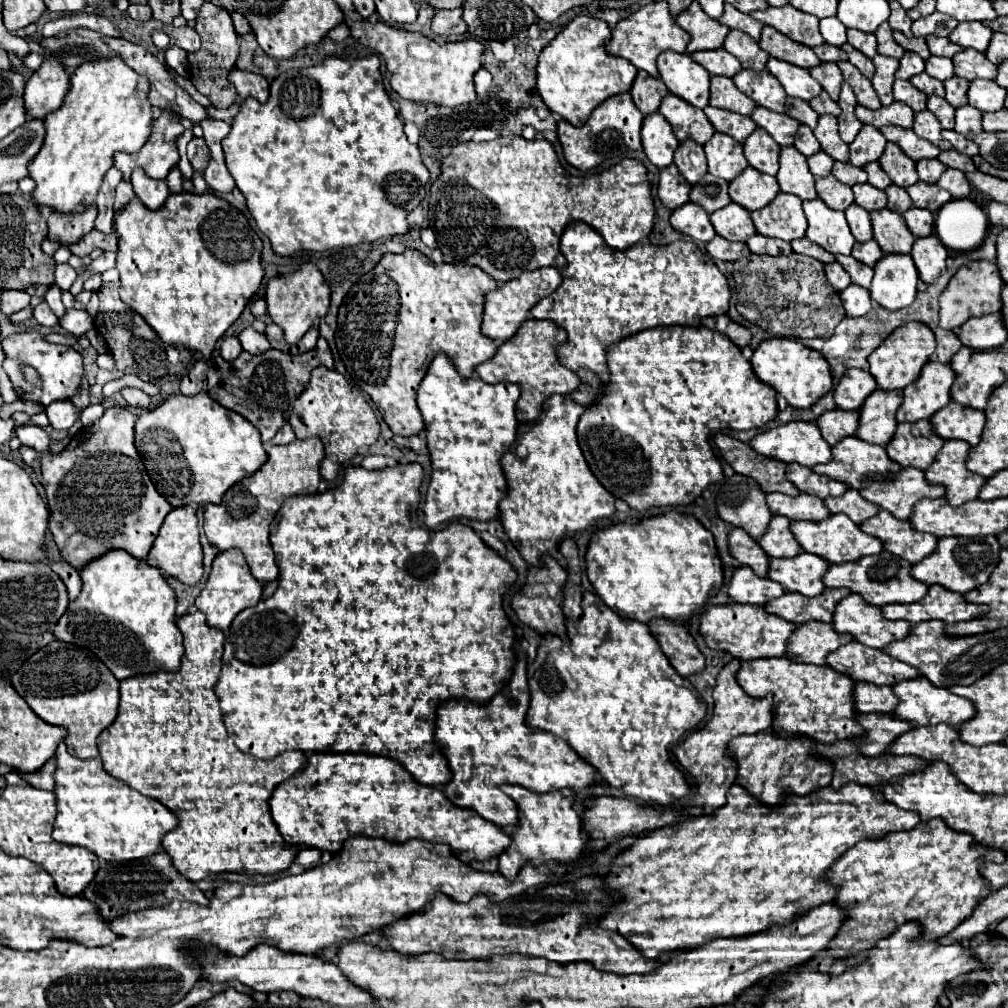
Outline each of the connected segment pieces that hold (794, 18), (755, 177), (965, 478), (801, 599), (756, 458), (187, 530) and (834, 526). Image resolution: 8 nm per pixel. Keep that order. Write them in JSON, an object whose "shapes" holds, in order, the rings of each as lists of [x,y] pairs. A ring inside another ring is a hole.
{"shapes":[[[[790,4],[780,6],[780,8],[766,8],[762,12],[752,12],[752,16],[756,20],[760,20],[762,24],[772,26],[778,32],[786,34],[788,38],[792,38],[800,44],[806,44],[810,48],[824,42],[820,30],[818,30],[818,18],[808,16],[808,14],[792,8]]],[[[748,166],[740,176],[730,182],[730,198],[736,204],[742,204],[746,210],[758,210],[768,206],[780,192],[776,178],[756,172]]],[[[946,440],[932,466],[924,472],[928,482],[946,486],[946,498],[952,506],[976,500],[982,486],[986,484],[984,476],[972,474],[966,468],[968,454],[970,444],[966,440]]],[[[826,588],[820,596],[814,598],[796,592],[786,592],[782,598],[768,602],[764,608],[770,614],[776,614],[794,624],[804,624],[808,620],[832,622],[836,604],[850,594],[852,592],[848,592],[848,588]]],[[[716,434],[714,444],[718,446],[724,460],[744,476],[754,478],[760,488],[770,492],[782,492],[788,496],[798,496],[798,488],[786,478],[786,466],[780,460],[768,460],[766,456],[760,456],[758,452],[752,452],[752,448],[746,442],[740,442],[728,434]]],[[[180,506],[180,508],[174,508],[162,528],[160,528],[160,534],[146,558],[146,562],[154,568],[160,568],[166,576],[174,576],[178,578],[180,582],[184,584],[198,584],[202,574],[204,574],[204,568],[202,568],[202,546],[200,546],[200,536],[198,536],[198,518],[196,518],[196,510],[192,506]]],[[[834,514],[828,520],[820,522],[792,522],[792,532],[798,540],[798,544],[812,554],[818,554],[826,558],[830,564],[842,564],[842,562],[854,562],[860,560],[862,556],[872,556],[884,550],[882,542],[876,536],[870,536],[860,530],[858,524],[854,524],[848,516],[844,514]]]]}

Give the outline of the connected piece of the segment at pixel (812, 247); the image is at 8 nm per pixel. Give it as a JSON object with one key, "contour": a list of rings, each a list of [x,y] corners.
{"contour":[[[806,238],[792,240],[790,244],[792,244],[792,250],[794,250],[794,252],[798,252],[798,254],[806,254],[806,256],[812,256],[812,258],[816,258],[816,260],[822,260],[824,264],[828,264],[828,262],[834,260],[834,254],[826,252],[826,250],[820,248],[818,244],[812,244],[812,242],[806,240]]]}

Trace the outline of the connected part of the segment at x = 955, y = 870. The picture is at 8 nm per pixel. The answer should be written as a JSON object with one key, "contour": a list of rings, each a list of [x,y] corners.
{"contour":[[[942,818],[920,822],[916,828],[906,832],[890,832],[876,840],[860,840],[832,866],[832,872],[828,872],[828,876],[840,884],[840,896],[836,896],[836,902],[848,912],[848,922],[840,928],[838,936],[850,936],[850,952],[866,950],[888,938],[898,926],[916,918],[924,920],[924,928],[928,928],[932,936],[946,936],[990,894],[990,884],[980,874],[980,866],[986,862],[1002,864],[1004,850],[978,844],[972,836],[948,828]]]}

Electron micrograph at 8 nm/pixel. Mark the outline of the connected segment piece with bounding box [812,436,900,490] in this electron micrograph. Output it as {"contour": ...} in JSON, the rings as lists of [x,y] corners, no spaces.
{"contour":[[[848,436],[844,438],[840,444],[832,446],[832,462],[828,464],[816,464],[812,468],[818,474],[826,474],[830,478],[842,480],[848,486],[860,490],[864,486],[868,486],[874,480],[892,480],[892,476],[896,476],[900,472],[900,466],[888,458],[886,448],[884,446],[876,446],[876,444],[868,444],[864,440],[860,440],[858,436]]]}

